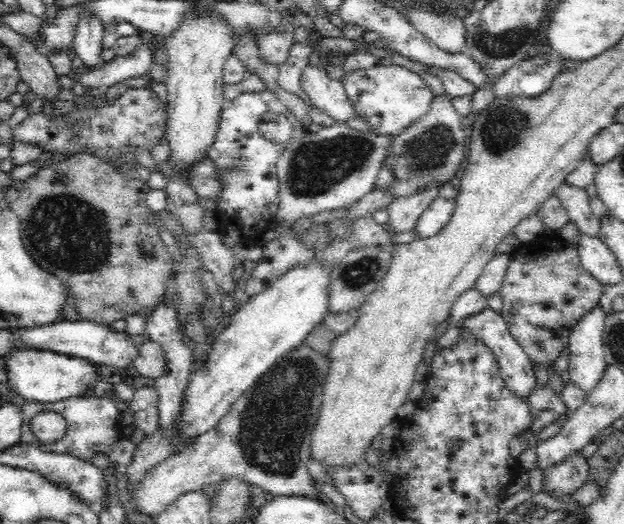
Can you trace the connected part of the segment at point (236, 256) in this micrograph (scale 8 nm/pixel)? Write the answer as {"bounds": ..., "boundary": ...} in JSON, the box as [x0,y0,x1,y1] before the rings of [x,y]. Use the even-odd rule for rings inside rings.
{"bounds":[190,231,263,297],"boundary":[[[204,231],[190,240],[200,254],[200,260],[204,260],[204,266],[212,273],[212,281],[218,285],[218,290],[224,297],[235,295],[239,285],[234,278],[236,265],[244,260],[257,264],[263,255],[263,247],[257,244],[226,246],[217,232]]]}

